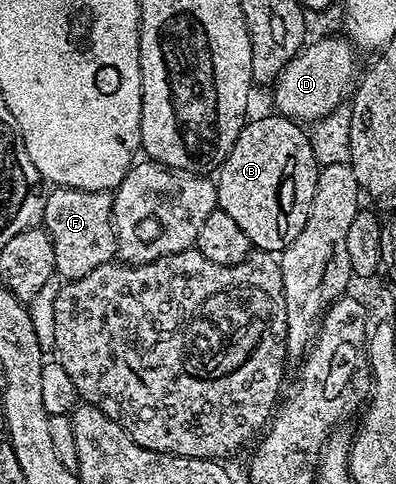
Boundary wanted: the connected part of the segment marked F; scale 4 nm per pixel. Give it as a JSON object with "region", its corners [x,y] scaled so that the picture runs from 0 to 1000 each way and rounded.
{"region":[[[154,386],[119,397],[104,463],[131,494],[136,560],[159,583],[202,576],[222,568],[222,560],[242,560],[242,552],[290,537],[298,504],[288,483],[285,426],[288,409],[278,399]]]}

